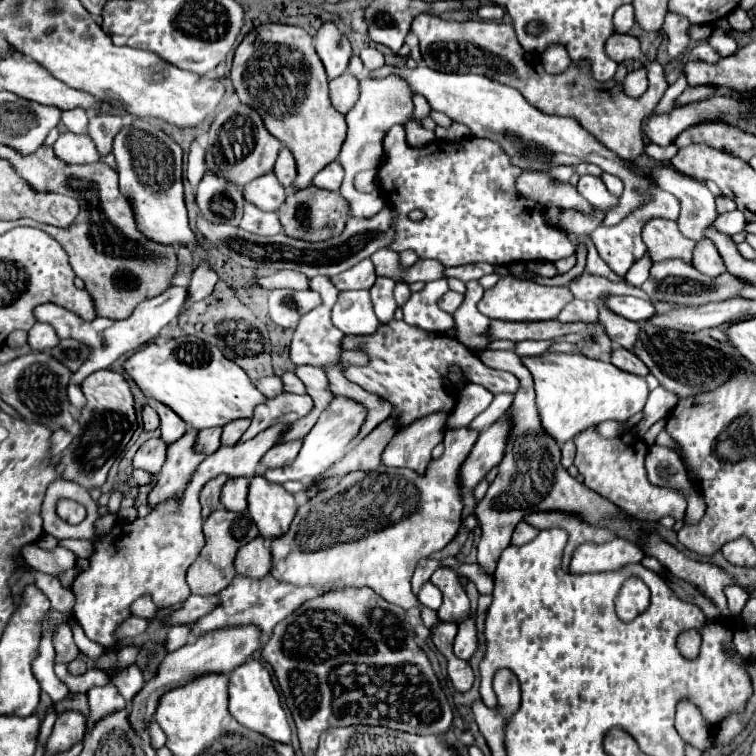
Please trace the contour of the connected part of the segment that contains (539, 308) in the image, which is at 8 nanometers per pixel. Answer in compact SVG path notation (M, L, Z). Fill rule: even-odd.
M500 277L500 281L492 289L484 291L484 297L478 303L478 311L490 319L500 321L546 321L556 319L564 305L568 305L572 299L574 297L568 287L544 287L528 279Z

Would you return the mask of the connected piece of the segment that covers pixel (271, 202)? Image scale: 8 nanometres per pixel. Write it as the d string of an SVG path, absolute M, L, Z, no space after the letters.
M268 173L268 175L262 175L254 181L250 181L242 189L242 193L248 203L256 205L262 211L278 211L286 199L286 189L282 189L282 185L274 177L274 173Z

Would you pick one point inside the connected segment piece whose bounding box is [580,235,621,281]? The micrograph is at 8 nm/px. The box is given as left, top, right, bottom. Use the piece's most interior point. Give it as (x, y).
(595, 265)

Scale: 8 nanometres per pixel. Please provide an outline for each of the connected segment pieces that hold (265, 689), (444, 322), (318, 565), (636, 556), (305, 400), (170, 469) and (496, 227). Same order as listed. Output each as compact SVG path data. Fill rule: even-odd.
M248 659L244 665L236 667L228 675L228 711L230 715L244 727L262 733L268 739L274 739L278 743L290 743L290 725L286 718L286 712L278 699L278 693L272 685L268 669L256 661Z
M436 279L426 283L426 287L418 293L412 293L410 299L402 305L404 321L420 327L424 331L448 333L454 329L454 319L450 313L438 307L438 299L448 291L446 279Z
M466 427L446 431L444 455L432 459L424 473L380 465L374 471L352 471L336 485L318 491L298 507L290 529L272 539L274 573L270 569L270 575L296 587L370 587L404 611L418 607L426 627L432 627L438 615L416 599L410 579L420 559L442 551L458 533L462 521L460 467L476 439L478 435Z
M614 539L610 543L582 543L576 547L572 561L570 561L570 573L598 573L598 571L614 571L618 567L624 567L626 563L638 563L644 557L644 553L624 539Z
M280 393L274 399L268 399L266 403L258 405L252 415L252 423L246 429L246 433L240 437L236 445L242 445L244 441L256 437L260 431L274 423L282 421L298 421L300 417L308 415L312 409L312 399L308 395L294 395L294 393Z
M188 431L178 443L167 445L167 458L158 474L156 486L148 495L150 511L158 505L174 499L180 501L186 485L190 483L196 467L206 459L202 453L194 453L194 433Z
M394 125L384 137L384 161L378 169L378 175L378 191L384 203L396 213L392 221L394 241L388 245L388 249L394 253L412 249L420 259L436 259L444 267L476 261L486 261L492 265L558 261L574 253L574 245L566 237L566 233L546 221L546 207L536 201L524 199L516 191L516 179L522 175L522 169L516 167L502 151L502 147L498 147L498 143L490 139L468 137L454 143L432 141L424 147L410 147L406 141L404 125ZM414 209L422 209L426 213L420 223L408 219L408 213Z

